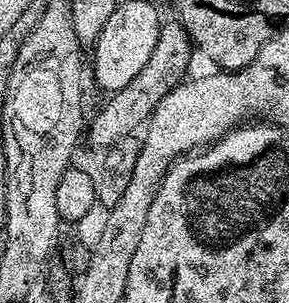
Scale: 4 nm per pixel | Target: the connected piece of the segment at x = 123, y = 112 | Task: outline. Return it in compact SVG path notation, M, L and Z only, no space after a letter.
M180 23L162 24L159 31L159 43L155 43L155 51L151 51L151 59L143 66L143 71L127 83L127 87L120 89L118 93L108 98L109 102L87 121L87 141L94 145L97 151L116 145L124 137L133 137L134 134L144 126L153 108L161 102L163 95L167 95L176 85L182 84L186 76L185 68L189 65L189 49L191 53L191 42L185 28Z

